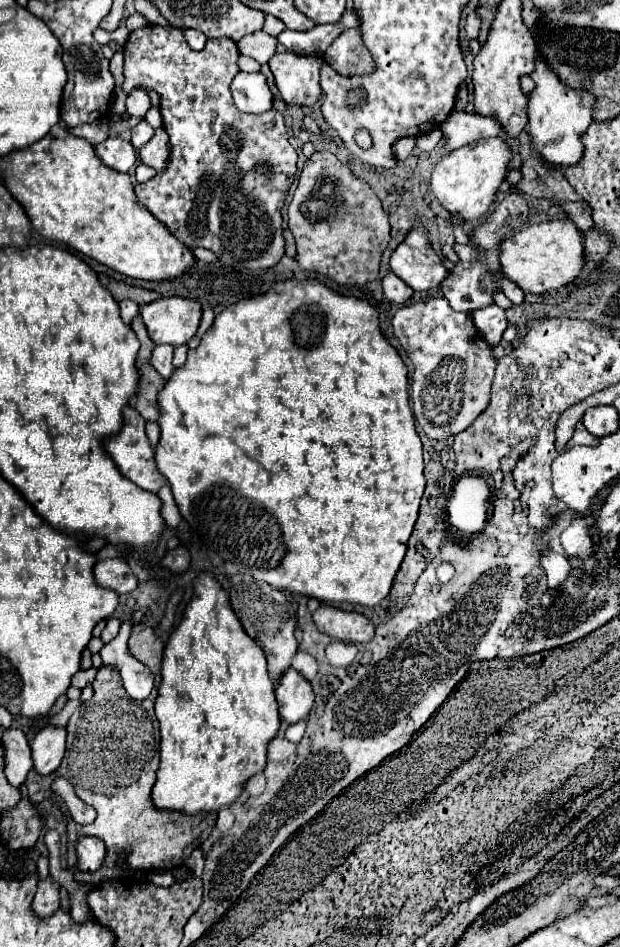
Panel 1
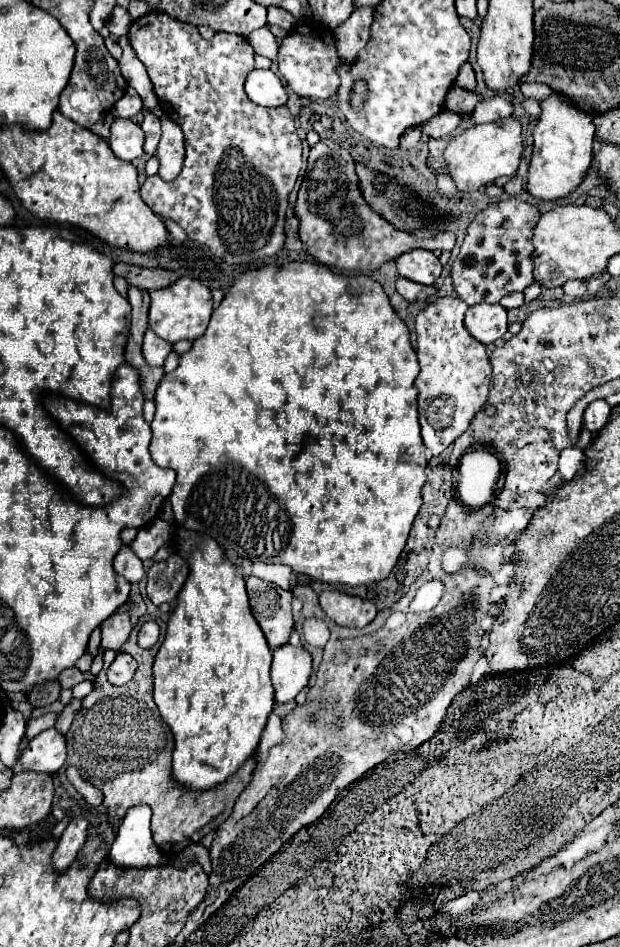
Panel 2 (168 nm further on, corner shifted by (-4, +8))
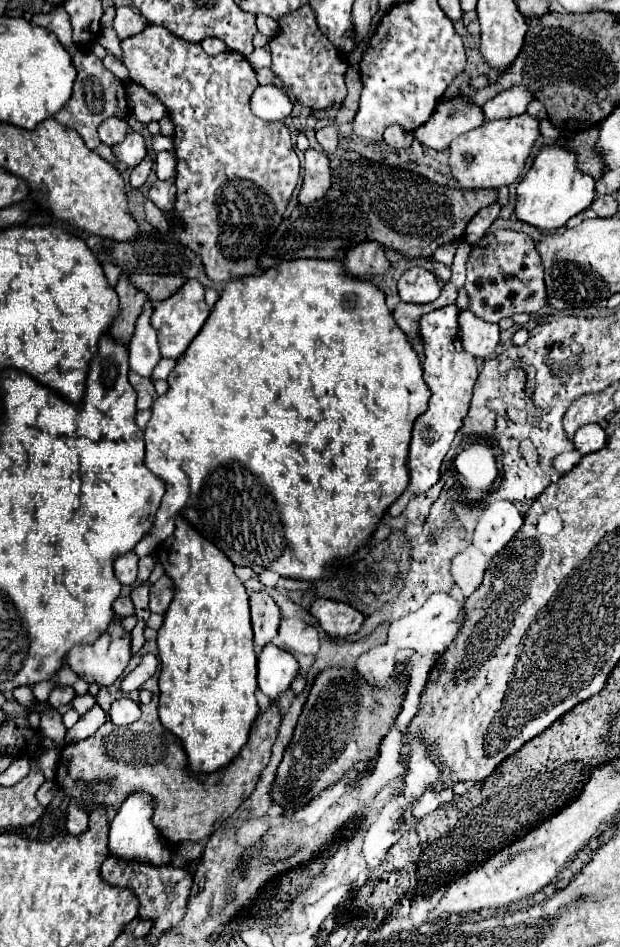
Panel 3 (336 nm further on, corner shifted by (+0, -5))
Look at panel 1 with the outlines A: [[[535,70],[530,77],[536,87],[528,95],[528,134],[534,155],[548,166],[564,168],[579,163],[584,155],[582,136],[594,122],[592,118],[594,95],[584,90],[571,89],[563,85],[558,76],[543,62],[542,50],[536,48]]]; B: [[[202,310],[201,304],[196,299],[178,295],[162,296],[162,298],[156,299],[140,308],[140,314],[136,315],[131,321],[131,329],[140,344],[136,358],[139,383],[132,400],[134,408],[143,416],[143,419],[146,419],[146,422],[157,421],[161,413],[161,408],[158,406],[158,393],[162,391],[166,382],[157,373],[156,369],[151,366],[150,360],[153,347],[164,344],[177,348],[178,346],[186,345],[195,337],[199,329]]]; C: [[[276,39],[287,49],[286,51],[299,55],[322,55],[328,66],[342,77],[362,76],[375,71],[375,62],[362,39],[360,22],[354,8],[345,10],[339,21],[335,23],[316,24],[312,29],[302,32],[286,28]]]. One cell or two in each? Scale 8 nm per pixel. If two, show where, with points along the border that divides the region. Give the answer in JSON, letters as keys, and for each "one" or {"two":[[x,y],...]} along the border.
{"A":"one","B":{"two":[[140,314],[145,330],[155,344]]},"C":{"two":[[359,26],[356,25],[345,29],[322,55]]}}

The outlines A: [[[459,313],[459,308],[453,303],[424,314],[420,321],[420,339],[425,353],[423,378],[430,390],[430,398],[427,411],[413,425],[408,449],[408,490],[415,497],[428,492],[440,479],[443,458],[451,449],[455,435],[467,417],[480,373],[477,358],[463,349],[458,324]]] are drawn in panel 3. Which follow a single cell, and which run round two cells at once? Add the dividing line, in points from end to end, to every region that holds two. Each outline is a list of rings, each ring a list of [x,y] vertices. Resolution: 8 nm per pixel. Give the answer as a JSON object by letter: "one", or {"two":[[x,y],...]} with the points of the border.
{"A":"one"}

